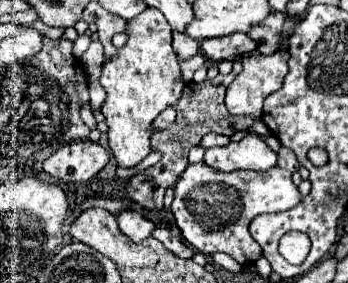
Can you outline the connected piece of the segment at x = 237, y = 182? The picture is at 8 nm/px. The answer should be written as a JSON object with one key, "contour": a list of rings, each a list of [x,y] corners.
{"contour":[[[193,163],[181,173],[173,187],[175,197],[171,211],[183,237],[203,255],[217,251],[231,255],[239,265],[253,265],[261,257],[261,247],[249,235],[249,223],[261,213],[287,211],[301,201],[291,173],[279,167],[267,171],[233,171],[221,173],[209,165]]]}

